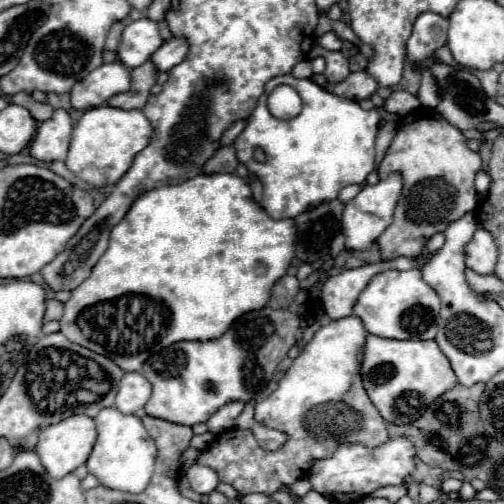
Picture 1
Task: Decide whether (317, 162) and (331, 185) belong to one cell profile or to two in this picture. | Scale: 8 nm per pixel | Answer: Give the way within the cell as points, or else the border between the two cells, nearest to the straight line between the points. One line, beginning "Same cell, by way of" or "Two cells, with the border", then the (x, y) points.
Same cell, by way of (329, 171)

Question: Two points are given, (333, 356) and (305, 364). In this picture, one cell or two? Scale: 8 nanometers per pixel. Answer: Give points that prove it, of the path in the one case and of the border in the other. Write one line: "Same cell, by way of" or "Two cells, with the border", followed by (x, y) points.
Same cell, by way of (319, 362)

